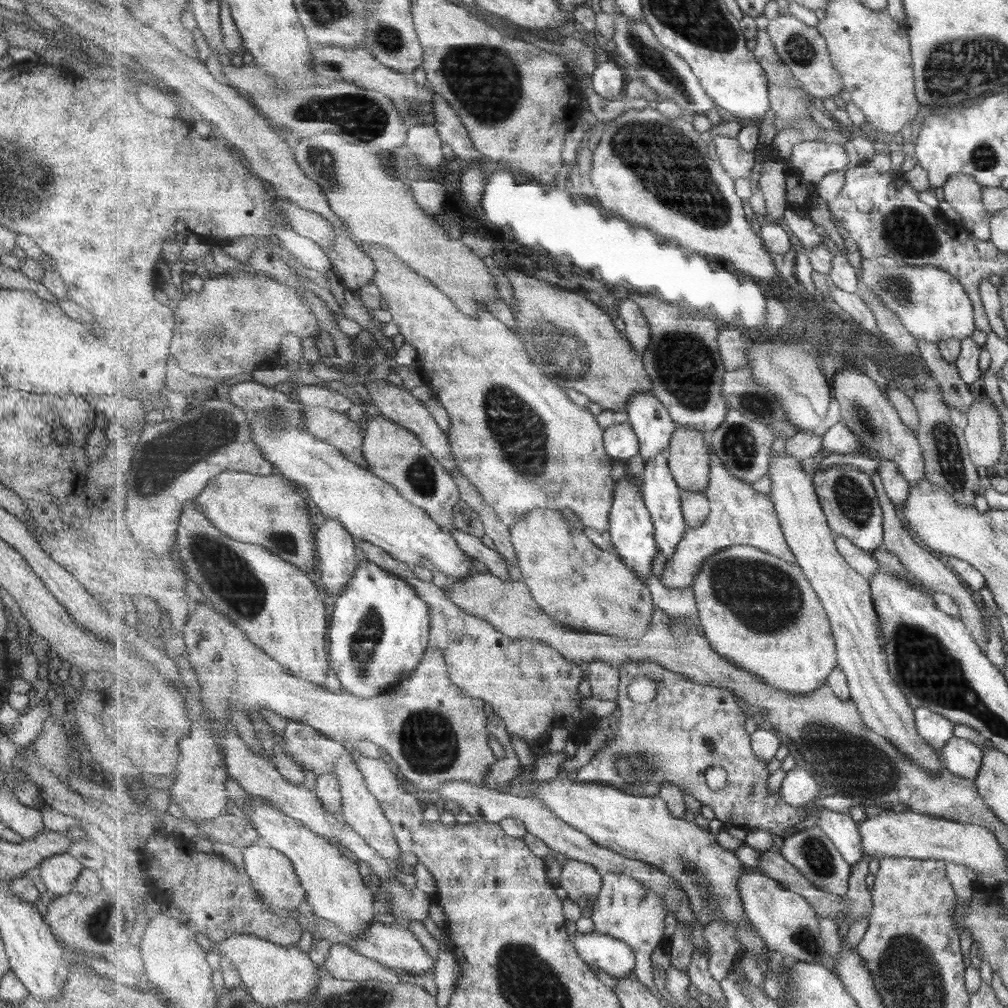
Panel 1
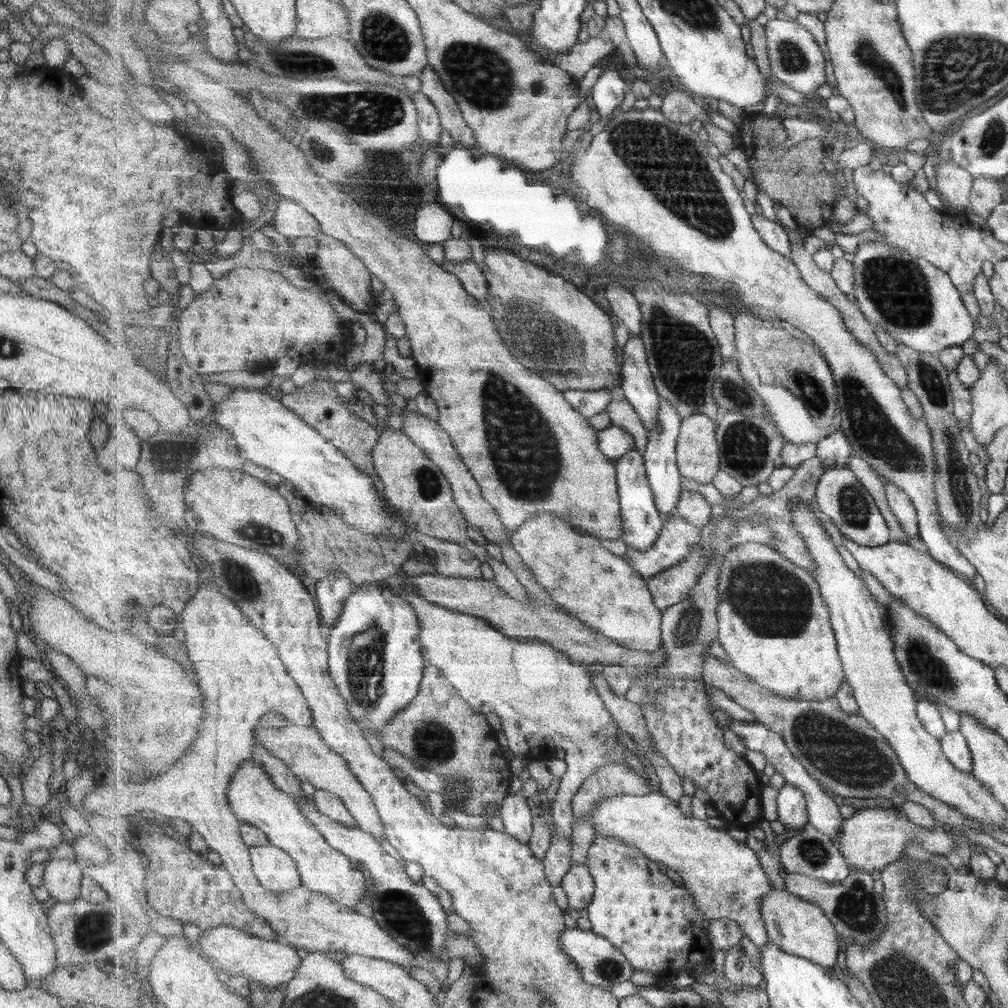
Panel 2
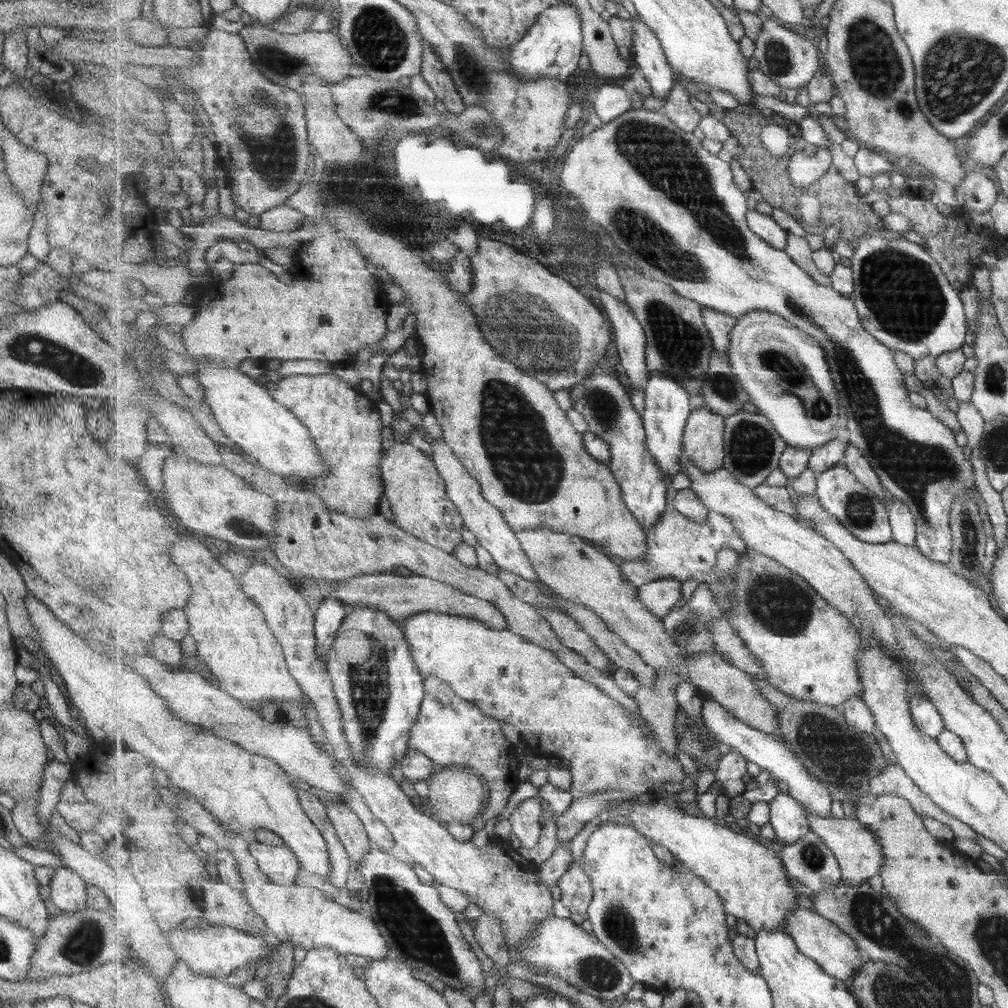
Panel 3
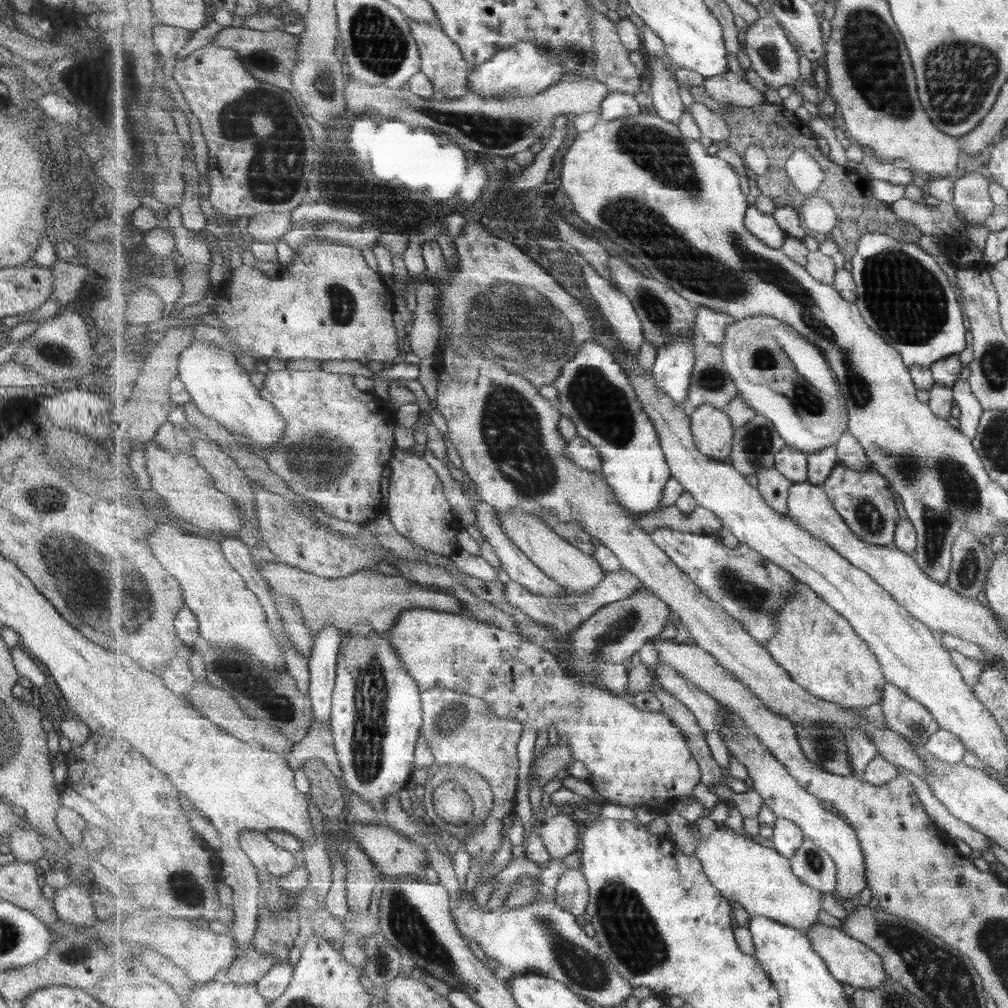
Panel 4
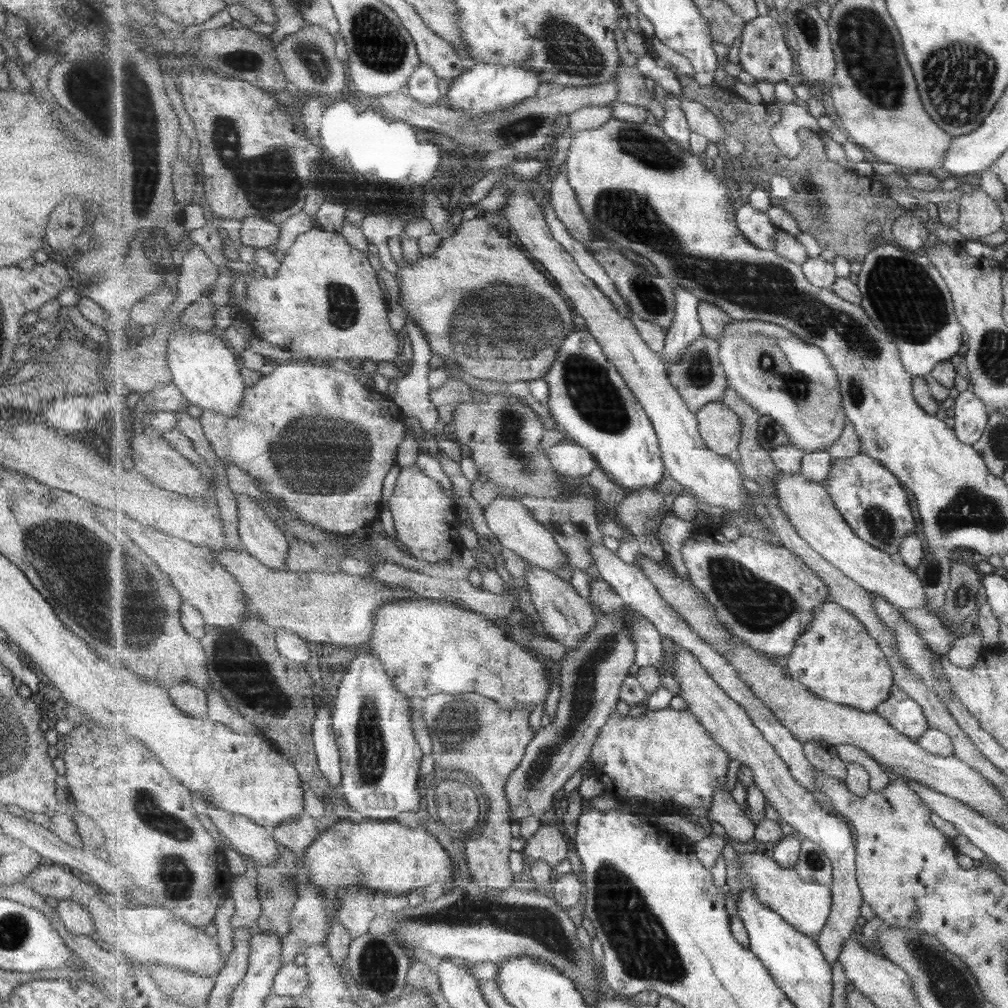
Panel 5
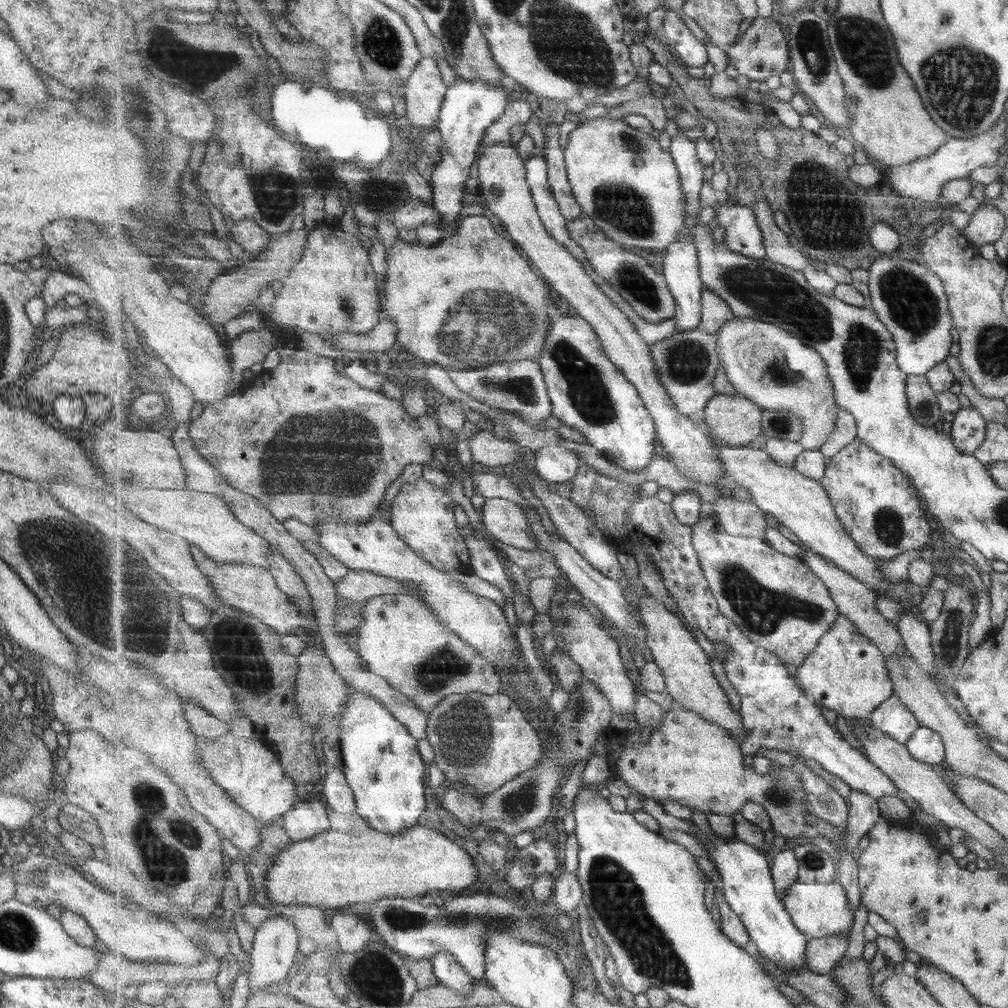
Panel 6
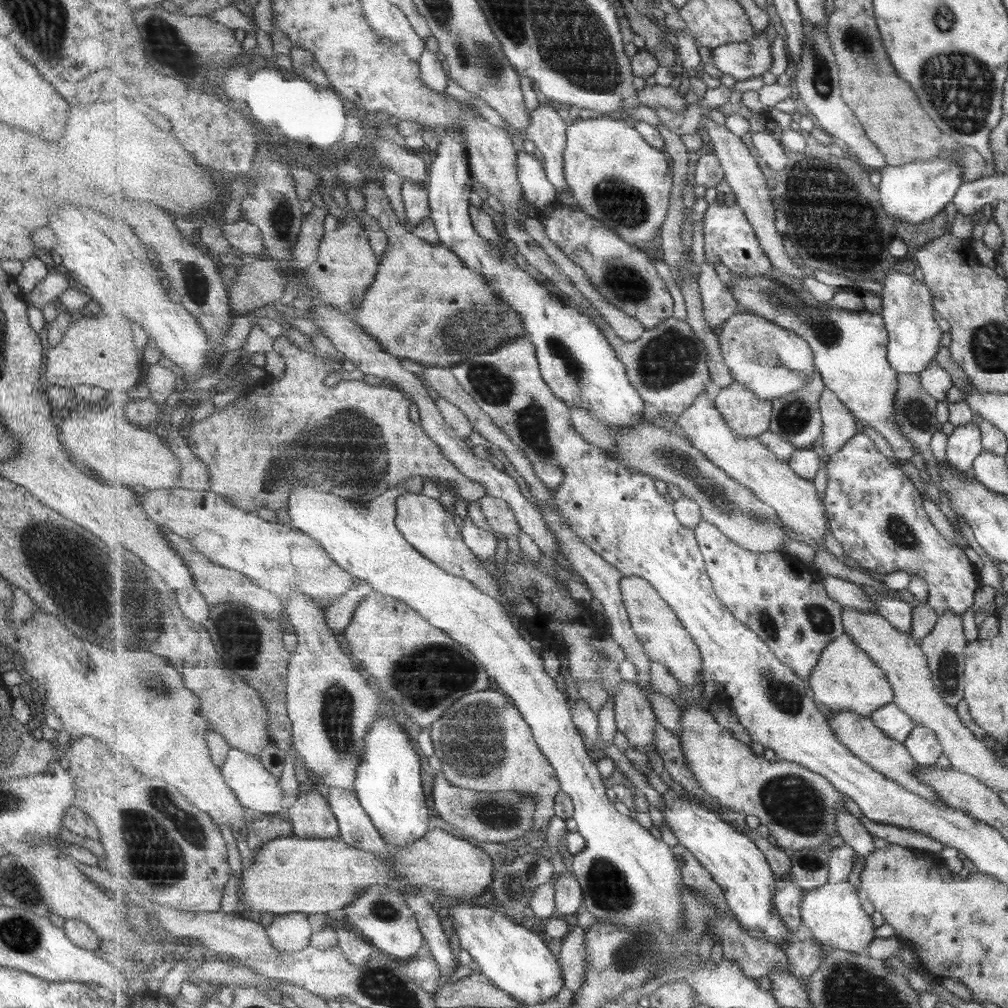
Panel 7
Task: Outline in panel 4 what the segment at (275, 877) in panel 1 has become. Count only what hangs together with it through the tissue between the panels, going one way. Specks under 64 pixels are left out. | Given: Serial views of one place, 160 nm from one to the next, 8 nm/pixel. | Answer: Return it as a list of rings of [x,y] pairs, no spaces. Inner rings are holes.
[[[246,830],[241,834],[242,850],[259,871],[276,877],[290,875],[297,869],[295,854],[274,844],[265,832]]]

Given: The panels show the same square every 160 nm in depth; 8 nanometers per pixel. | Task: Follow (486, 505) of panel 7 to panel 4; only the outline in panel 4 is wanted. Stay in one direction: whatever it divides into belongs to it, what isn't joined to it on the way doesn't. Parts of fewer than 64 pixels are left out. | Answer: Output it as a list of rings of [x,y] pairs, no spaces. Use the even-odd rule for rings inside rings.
[[[523,509],[499,514],[499,517],[507,536],[510,536],[511,540],[523,549],[523,552],[539,565],[539,568],[543,569],[543,572],[562,584],[569,595],[585,595],[586,592],[593,591],[606,578],[606,572],[593,555],[571,544],[566,537],[555,532],[543,518],[530,515]]]

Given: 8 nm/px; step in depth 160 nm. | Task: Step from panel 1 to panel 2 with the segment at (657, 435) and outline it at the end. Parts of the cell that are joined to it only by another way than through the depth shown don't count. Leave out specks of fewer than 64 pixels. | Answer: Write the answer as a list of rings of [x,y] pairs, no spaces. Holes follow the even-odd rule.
[[[631,337],[625,344],[621,373],[623,396],[639,414],[648,432],[660,427],[661,398],[647,362],[646,346],[639,337]]]

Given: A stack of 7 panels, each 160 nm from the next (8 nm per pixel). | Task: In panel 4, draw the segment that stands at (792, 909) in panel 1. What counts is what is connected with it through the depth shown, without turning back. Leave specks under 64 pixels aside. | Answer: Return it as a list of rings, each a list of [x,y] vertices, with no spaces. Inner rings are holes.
[[[819,922],[814,924],[806,934],[810,937],[815,952],[826,961],[831,974],[837,980],[851,985],[856,990],[861,988],[876,990],[888,979],[882,957],[867,947],[867,944],[845,932],[843,928],[825,926]]]

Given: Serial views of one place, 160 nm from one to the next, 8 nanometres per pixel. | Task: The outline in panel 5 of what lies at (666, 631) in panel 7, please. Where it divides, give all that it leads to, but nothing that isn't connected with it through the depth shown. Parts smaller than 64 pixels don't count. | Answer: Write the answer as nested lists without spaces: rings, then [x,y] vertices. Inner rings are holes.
[[[673,642],[674,644],[678,651],[670,666],[679,681],[680,697],[685,700],[688,710],[698,717],[698,721],[718,741],[723,750],[729,753],[731,759],[739,760],[741,764],[749,765],[754,770],[755,785],[762,791],[767,803],[777,808],[781,819],[803,838],[819,844],[833,862],[834,882],[831,892],[834,899],[831,916],[816,939],[827,961],[831,964],[837,963],[839,955],[843,953],[843,943],[851,938],[855,926],[860,924],[861,904],[863,904],[862,889],[858,882],[856,840],[853,838],[849,824],[838,813],[825,809],[818,803],[813,792],[809,792],[799,784],[794,773],[791,772],[790,765],[779,756],[778,749],[766,739],[750,717],[750,713],[738,701],[733,700],[714,678],[711,678],[710,672],[697,660],[694,653]]]

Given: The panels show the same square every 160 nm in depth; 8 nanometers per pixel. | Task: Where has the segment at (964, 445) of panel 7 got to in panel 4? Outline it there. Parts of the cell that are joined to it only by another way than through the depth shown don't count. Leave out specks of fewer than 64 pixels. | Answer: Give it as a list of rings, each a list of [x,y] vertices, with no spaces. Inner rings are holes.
[[[965,379],[955,380],[950,388],[952,402],[959,410],[958,431],[971,440],[976,435],[979,417],[982,409],[971,393],[970,386]]]

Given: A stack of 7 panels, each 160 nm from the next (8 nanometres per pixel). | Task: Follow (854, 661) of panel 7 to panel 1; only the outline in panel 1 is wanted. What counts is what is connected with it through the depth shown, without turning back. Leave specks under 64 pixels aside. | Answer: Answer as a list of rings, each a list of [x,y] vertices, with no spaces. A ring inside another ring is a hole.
[[[750,544],[735,545],[734,547],[729,547],[715,553],[703,563],[703,566],[700,567],[700,573],[695,577],[693,590],[695,591],[696,601],[698,602],[698,610],[702,624],[701,629],[710,640],[710,644],[717,652],[722,653],[727,660],[730,660],[733,664],[737,664],[739,668],[747,672],[754,672],[757,676],[760,676],[760,679],[765,684],[770,684],[773,688],[781,688],[789,692],[809,694],[825,686],[832,670],[838,666],[838,648],[836,647],[831,620],[827,615],[818,593],[815,592],[810,580],[805,576],[804,570],[798,563],[791,564],[778,556],[773,556],[771,553],[765,552],[763,549],[751,546]]]

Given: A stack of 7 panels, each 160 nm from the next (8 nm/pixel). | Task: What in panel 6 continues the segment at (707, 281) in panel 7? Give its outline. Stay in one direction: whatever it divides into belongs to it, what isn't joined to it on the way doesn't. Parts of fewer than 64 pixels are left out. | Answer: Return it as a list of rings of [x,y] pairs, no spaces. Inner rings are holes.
[[[704,287],[702,292],[701,329],[716,335],[719,328],[735,318],[733,309],[716,292]]]

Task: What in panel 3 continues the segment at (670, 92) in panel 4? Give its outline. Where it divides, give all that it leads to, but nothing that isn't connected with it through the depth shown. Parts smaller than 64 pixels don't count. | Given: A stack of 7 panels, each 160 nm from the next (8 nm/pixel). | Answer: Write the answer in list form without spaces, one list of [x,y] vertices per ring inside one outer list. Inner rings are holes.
[[[630,17],[635,32],[633,37],[633,58],[652,88],[652,94],[666,100],[674,87],[673,67],[669,64],[662,42],[656,32],[643,18]]]

